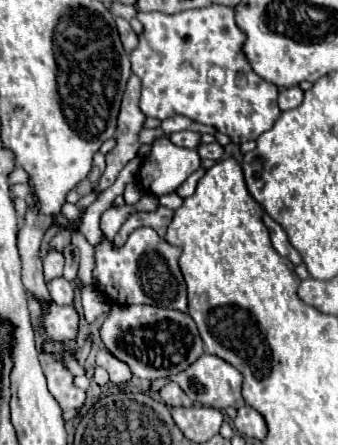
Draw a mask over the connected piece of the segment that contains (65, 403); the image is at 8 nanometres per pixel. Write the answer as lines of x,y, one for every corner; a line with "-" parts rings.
40,355
40,363
44,365
44,375
48,379
50,393
62,405
64,419
66,421
72,419
78,413
78,409
84,405
86,393
74,387
72,373
54,355

